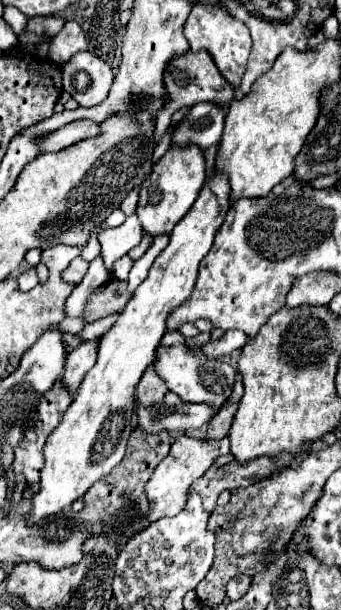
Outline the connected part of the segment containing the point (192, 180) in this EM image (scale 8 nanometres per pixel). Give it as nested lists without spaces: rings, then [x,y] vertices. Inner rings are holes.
[[[186,146],[186,148],[170,148],[164,158],[154,166],[152,174],[142,182],[140,188],[140,200],[136,214],[142,222],[142,230],[150,234],[152,238],[160,234],[170,234],[172,228],[180,222],[180,218],[192,208],[196,202],[200,188],[206,178],[204,168],[204,154],[198,146]]]

